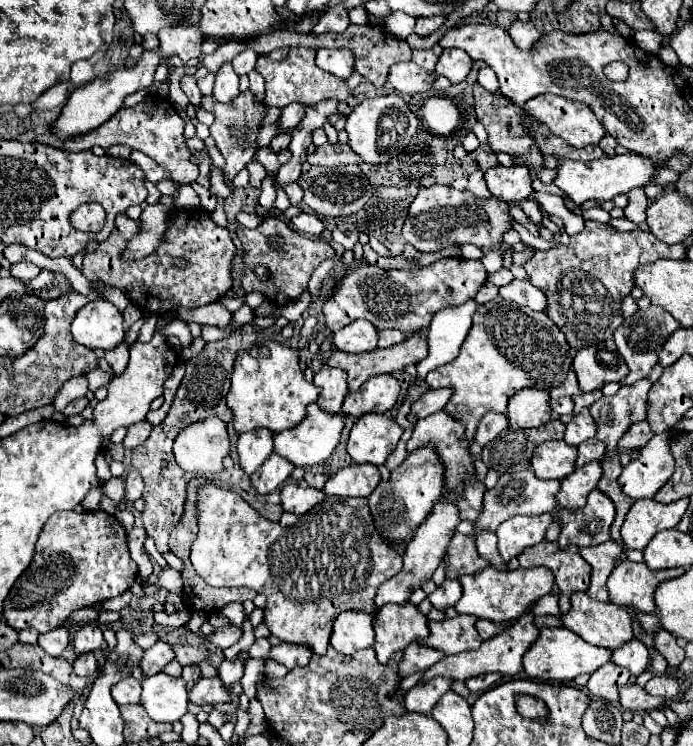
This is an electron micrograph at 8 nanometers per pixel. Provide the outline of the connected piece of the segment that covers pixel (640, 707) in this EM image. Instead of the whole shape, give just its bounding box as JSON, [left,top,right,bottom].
[619,683,665,711]

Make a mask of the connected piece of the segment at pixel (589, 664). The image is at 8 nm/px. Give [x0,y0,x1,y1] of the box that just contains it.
[523,627,611,681]

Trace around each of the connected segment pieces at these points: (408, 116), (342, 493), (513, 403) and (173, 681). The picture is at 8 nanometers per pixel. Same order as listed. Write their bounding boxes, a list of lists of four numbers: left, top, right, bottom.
[[345,93,419,163],[325,465,381,497],[507,387,551,427],[141,673,187,723]]

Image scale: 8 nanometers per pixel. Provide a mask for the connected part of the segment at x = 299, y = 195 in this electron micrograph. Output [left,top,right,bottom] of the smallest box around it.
[283,183,303,207]

